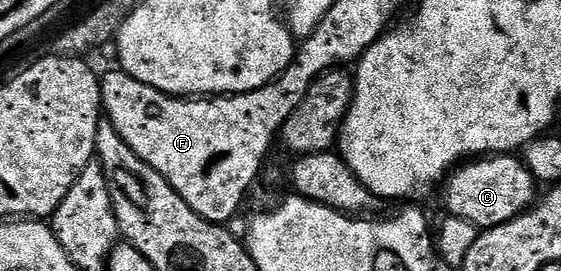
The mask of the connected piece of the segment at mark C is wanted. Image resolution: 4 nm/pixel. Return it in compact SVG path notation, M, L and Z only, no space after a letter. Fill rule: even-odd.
M498 154L474 158L450 171L444 181L445 212L463 222L471 222L479 230L503 226L516 216L528 212L539 196L533 175L516 155Z

